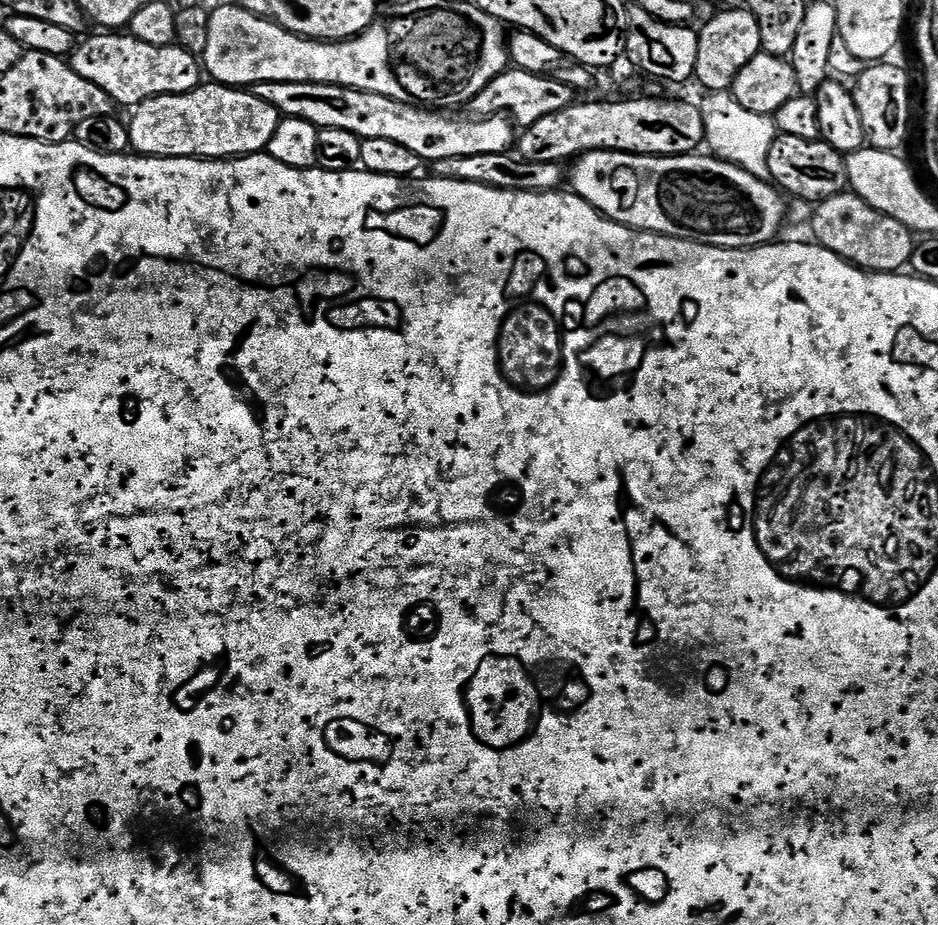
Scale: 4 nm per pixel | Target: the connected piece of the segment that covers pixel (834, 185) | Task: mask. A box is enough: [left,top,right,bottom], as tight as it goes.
[768,134,848,202]

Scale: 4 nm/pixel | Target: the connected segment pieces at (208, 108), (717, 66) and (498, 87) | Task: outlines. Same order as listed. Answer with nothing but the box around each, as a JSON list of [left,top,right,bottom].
[[127,82,282,160],[695,6,762,92],[466,66,574,129]]

